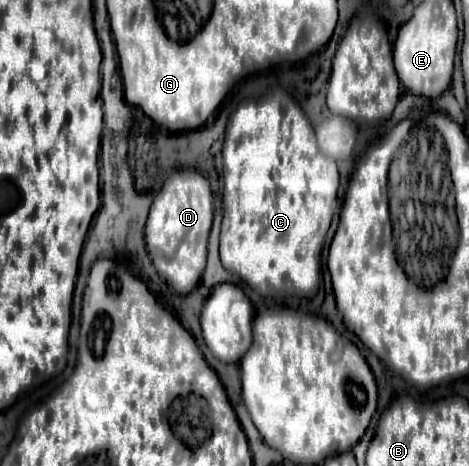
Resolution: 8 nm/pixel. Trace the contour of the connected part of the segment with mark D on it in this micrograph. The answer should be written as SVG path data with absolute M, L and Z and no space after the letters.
M176 170L152 202L146 222L146 248L156 272L178 292L190 294L206 268L208 234L212 228L212 190L198 170Z

